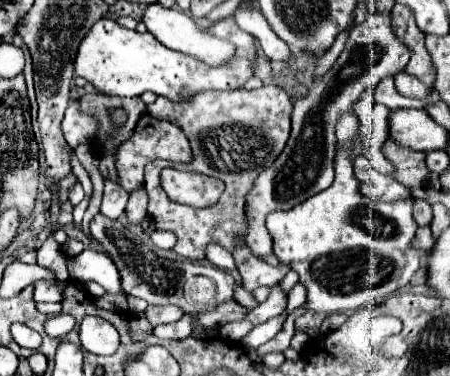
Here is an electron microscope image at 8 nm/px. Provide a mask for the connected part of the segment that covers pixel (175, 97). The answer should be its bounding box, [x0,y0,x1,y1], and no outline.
[75,18,255,102]

